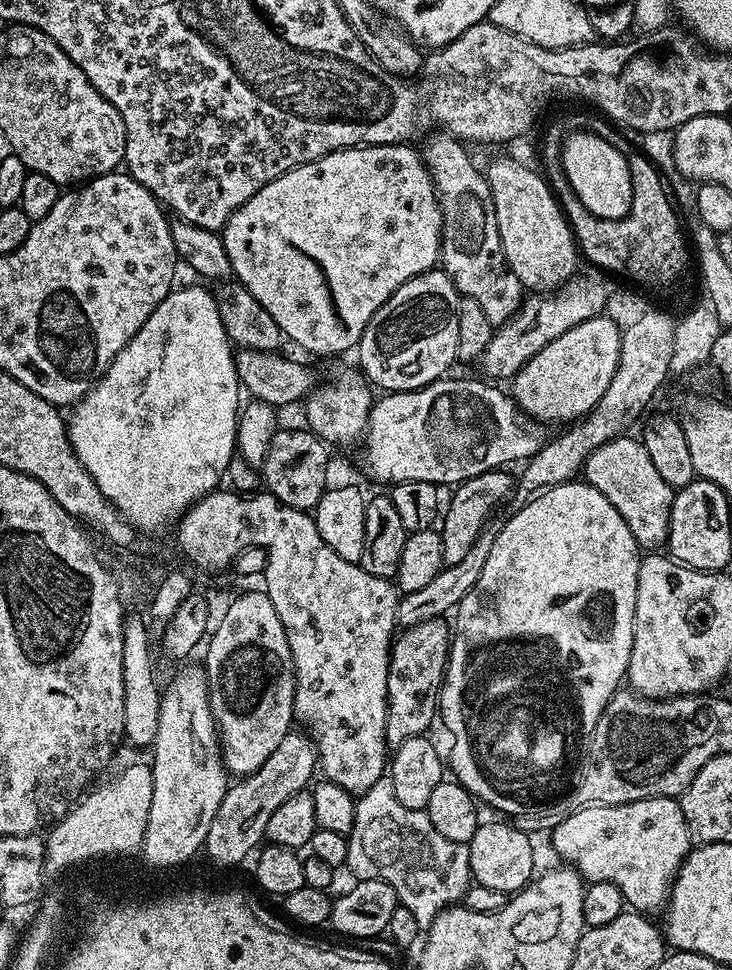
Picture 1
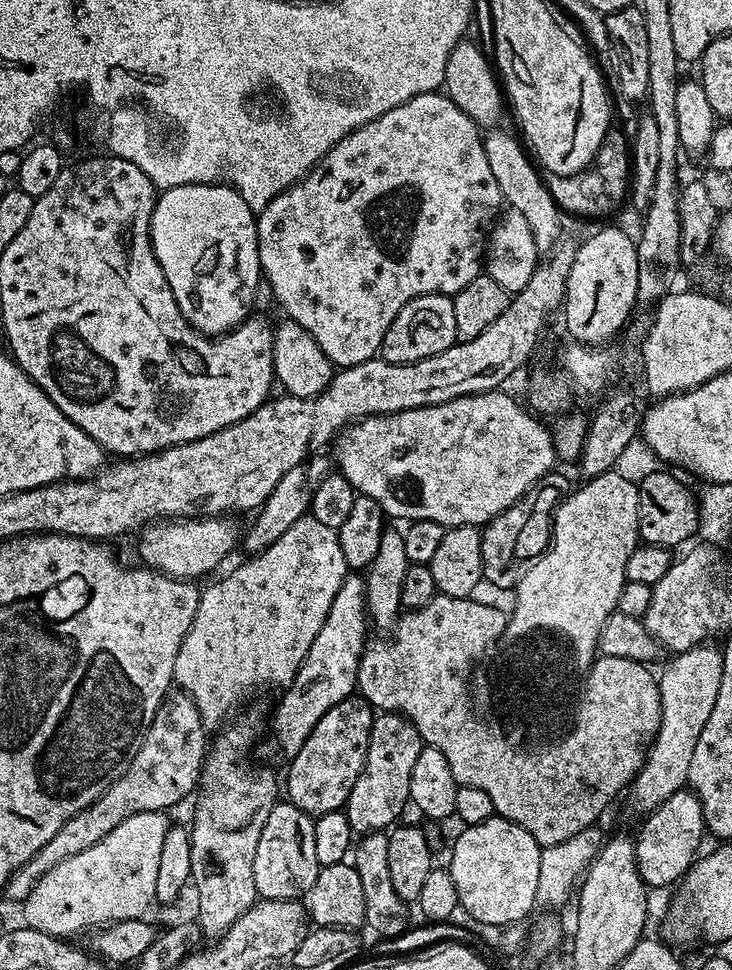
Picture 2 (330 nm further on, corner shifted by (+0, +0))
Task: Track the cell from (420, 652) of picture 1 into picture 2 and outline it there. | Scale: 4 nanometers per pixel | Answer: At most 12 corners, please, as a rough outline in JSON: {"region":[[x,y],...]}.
{"region":[[406,717],[373,719],[346,805],[353,833],[384,832],[410,804],[425,747]]}

